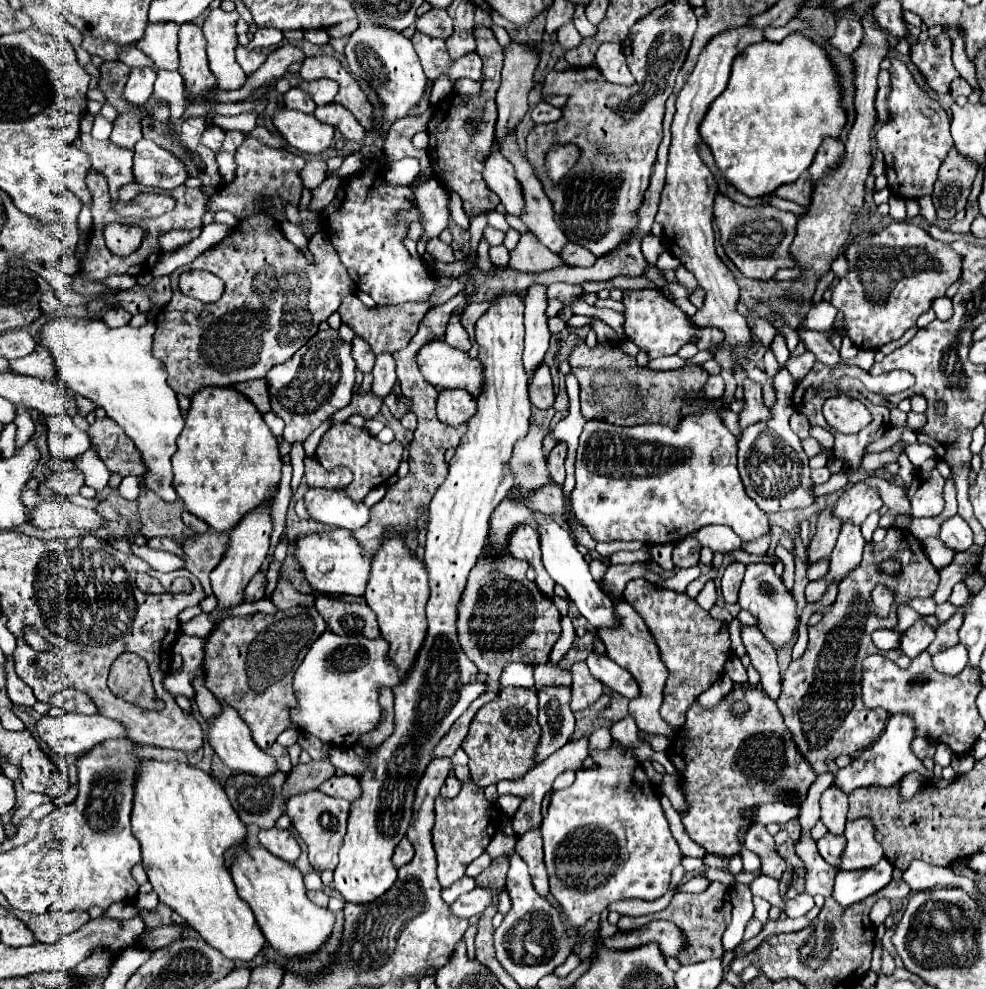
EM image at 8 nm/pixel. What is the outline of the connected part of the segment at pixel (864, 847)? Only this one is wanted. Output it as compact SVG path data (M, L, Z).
M856 818L846 824L844 832L848 844L842 856L842 868L840 870L856 870L856 868L868 868L872 862L880 862L884 858L882 846L876 840L876 826L870 818Z

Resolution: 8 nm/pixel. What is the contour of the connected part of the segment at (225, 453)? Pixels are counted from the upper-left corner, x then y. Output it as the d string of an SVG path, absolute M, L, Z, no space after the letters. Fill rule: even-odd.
M202 388L202 392L192 398L184 430L178 436L178 450L172 456L172 470L174 490L186 504L186 510L204 520L212 530L228 532L248 512L274 500L282 478L282 460L274 434L268 430L262 414L254 410L254 406L244 400L244 396L238 396L234 388Z

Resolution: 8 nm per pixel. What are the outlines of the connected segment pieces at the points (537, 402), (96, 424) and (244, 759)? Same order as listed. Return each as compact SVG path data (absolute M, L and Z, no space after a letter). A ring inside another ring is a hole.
M546 364L534 372L534 380L530 382L530 402L542 410L548 410L554 406L554 388L552 388L552 378L550 370Z
M96 418L88 428L90 448L98 452L110 474L144 476L146 468L140 452L126 432L110 418Z
M222 704L222 714L210 722L210 744L212 744L214 752L220 756L220 760L236 772L258 776L258 778L268 778L278 772L274 758L270 754L262 752L256 746L256 742L252 740L252 734L250 734L250 728L246 726L246 722L238 714L234 714L232 708L224 708L224 704Z

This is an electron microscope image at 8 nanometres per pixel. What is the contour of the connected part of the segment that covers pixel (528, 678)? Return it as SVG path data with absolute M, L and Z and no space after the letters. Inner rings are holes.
M510 663L506 666L506 670L500 676L500 688L506 686L522 686L522 688L532 688L534 686L534 666L526 666L522 663Z

